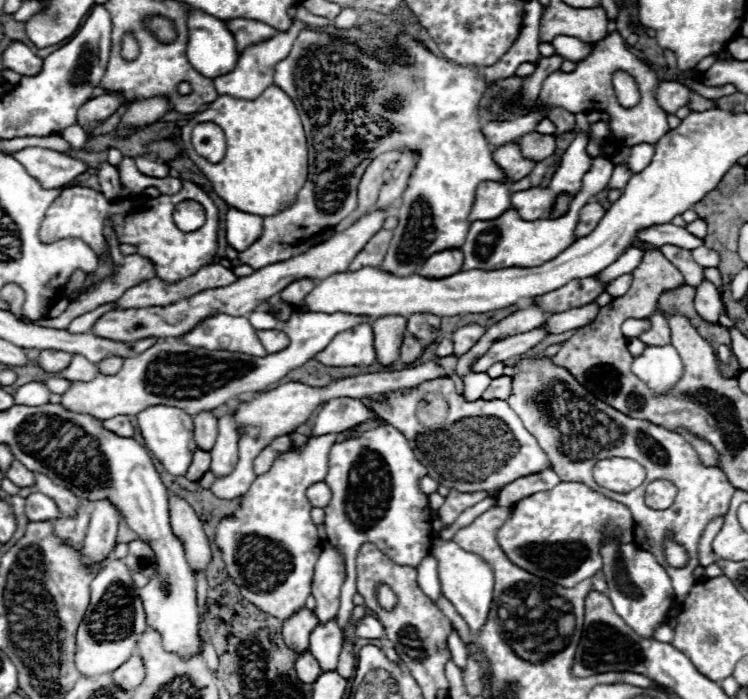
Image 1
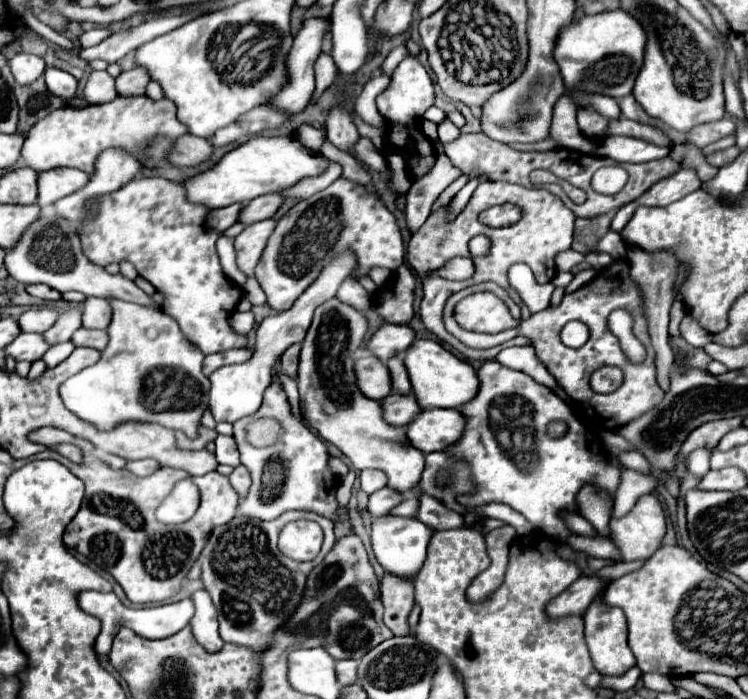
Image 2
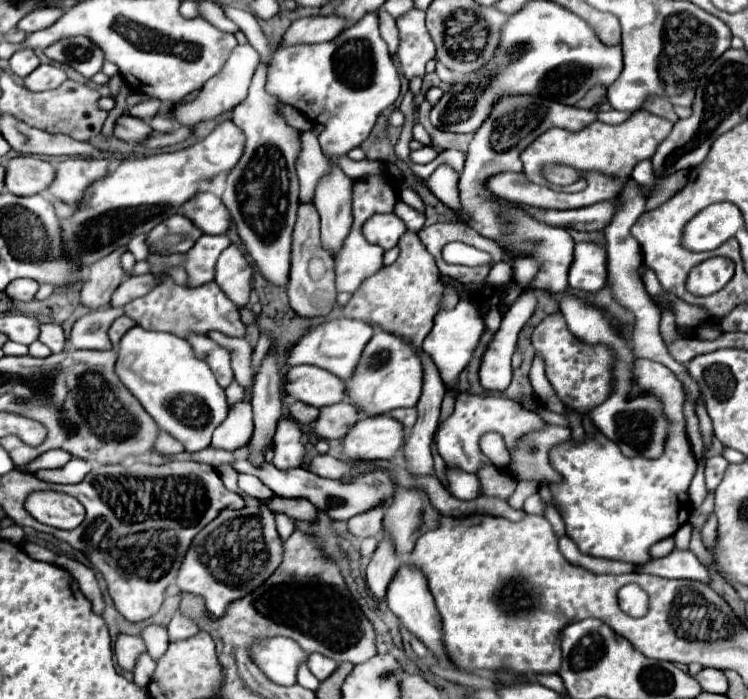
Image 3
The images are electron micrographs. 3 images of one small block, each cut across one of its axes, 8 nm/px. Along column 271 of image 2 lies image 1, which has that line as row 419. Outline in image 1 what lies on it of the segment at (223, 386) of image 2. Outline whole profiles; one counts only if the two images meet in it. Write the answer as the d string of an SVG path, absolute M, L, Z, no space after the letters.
M334 398L328 400L328 404L318 412L312 428L312 438L324 434L338 434L364 422L386 424L358 398Z

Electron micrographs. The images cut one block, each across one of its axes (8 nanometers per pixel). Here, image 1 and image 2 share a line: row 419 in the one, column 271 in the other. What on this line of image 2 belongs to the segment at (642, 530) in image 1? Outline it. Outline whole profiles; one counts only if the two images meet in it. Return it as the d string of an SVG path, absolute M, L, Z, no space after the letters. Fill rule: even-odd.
M286 512L280 514L278 518L270 520L270 522L262 522L260 518L242 518L242 516L234 516L228 524L218 526L212 530L202 554L200 554L200 566L202 566L202 582L206 592L210 594L216 610L218 610L218 622L220 622L220 636L224 642L234 642L240 646L248 646L256 652L260 652L266 642L270 640L270 632L274 632L280 622L286 622L290 618L290 614L294 612L294 608L300 602L304 584L306 584L306 576L308 572L320 564L324 560L324 556L330 552L330 548L334 546L336 538L334 538L334 522L328 518L322 518L314 512ZM292 520L314 520L322 526L324 530L324 544L320 554L312 560L312 562L296 562L292 558L286 558L280 554L278 550L278 532Z

